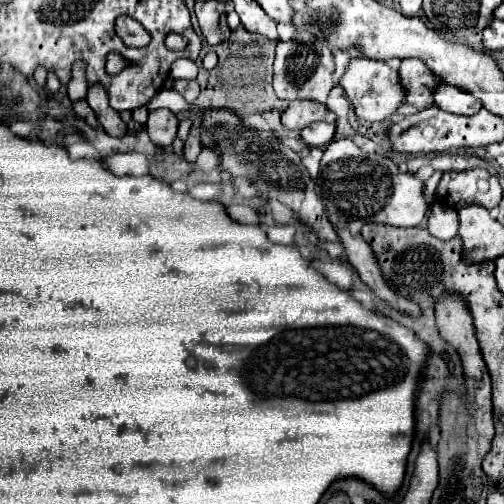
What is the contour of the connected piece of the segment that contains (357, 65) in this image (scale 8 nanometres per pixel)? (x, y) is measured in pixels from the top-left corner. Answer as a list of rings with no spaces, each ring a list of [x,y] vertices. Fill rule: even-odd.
[[[372,58],[352,60],[344,76],[340,78],[340,84],[346,90],[346,96],[350,98],[358,118],[366,122],[382,122],[390,118],[398,110],[398,106],[404,102],[404,96],[406,96],[404,86],[400,84],[398,70],[392,70],[386,62],[372,60]]]

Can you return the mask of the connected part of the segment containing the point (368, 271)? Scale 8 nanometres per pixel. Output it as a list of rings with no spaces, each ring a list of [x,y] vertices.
[[[336,228],[336,232],[338,232],[340,242],[346,250],[348,262],[358,270],[362,282],[366,282],[376,292],[376,296],[382,298],[384,302],[388,302],[392,308],[398,308],[400,312],[404,312],[408,316],[418,316],[420,306],[416,302],[406,300],[402,296],[396,296],[396,292],[388,288],[388,284],[384,280],[384,274],[380,270],[378,258],[372,252],[372,246],[360,234],[352,236],[348,228]]]

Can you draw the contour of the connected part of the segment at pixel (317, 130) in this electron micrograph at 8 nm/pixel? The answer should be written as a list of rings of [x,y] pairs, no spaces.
[[[316,122],[316,124],[306,126],[300,134],[308,146],[324,146],[334,138],[334,132],[336,132],[336,124]]]

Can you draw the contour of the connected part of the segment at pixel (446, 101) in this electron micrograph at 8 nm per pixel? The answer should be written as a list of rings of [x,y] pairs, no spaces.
[[[442,84],[440,88],[436,88],[436,106],[452,112],[452,114],[462,114],[462,116],[472,116],[482,108],[482,102],[478,98],[474,98],[472,94],[452,86],[452,84]]]

